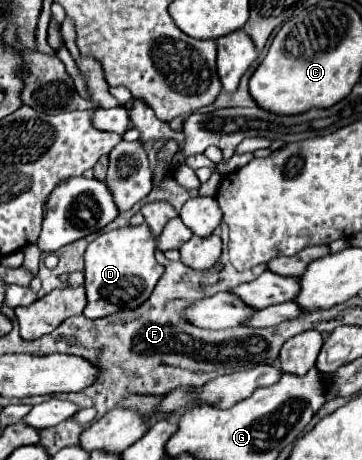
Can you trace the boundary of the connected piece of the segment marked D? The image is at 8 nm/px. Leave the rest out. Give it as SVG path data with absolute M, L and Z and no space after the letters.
M143 223L139 227L121 227L115 231L101 233L85 251L85 291L87 291L87 307L83 315L87 319L101 319L119 311L133 311L141 303L149 299L157 281L165 273L165 267L155 261L155 237L151 235L149 227Z

